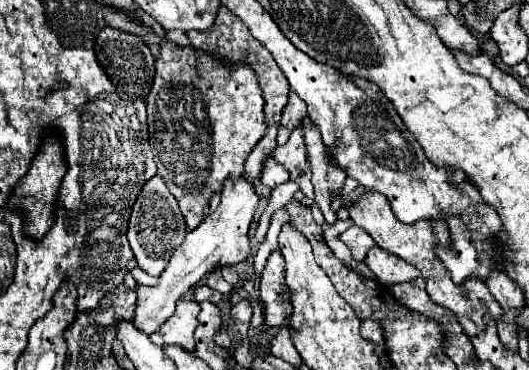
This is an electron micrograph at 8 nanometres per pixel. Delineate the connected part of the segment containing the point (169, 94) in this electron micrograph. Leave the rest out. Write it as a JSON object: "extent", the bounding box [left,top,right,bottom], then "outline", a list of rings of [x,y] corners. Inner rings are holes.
{"extent":[147,41,265,231],"outline":[[[171,41],[163,43],[155,61],[155,79],[147,95],[147,125],[157,175],[161,175],[169,191],[179,201],[187,231],[193,231],[205,219],[203,211],[213,193],[223,189],[223,181],[227,177],[241,177],[243,161],[265,133],[263,95],[259,93],[253,69],[247,65],[221,65],[219,59],[207,59],[205,53],[199,53],[193,47],[179,47]]]}

